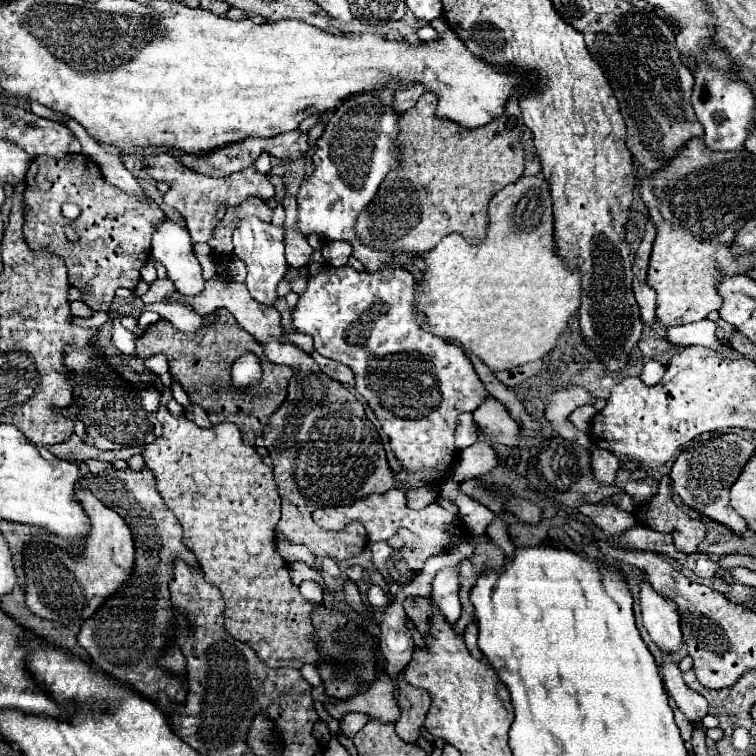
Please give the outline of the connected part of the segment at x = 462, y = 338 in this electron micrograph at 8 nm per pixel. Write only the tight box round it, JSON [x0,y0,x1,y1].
[418,174,582,370]

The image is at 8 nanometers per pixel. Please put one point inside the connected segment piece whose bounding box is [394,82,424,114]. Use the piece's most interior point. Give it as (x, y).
(405, 99)

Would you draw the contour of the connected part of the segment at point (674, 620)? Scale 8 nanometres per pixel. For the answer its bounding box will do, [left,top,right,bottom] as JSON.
[640,579,682,654]

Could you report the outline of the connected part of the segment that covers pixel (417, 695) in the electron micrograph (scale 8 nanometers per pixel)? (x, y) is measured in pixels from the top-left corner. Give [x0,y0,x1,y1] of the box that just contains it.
[396,674,430,742]

